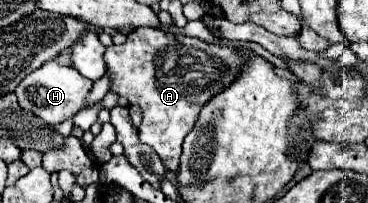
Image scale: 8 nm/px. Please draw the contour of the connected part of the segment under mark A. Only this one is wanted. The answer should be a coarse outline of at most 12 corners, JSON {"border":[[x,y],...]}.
{"border":[[138,27],[104,61],[166,169],[244,57]]}

